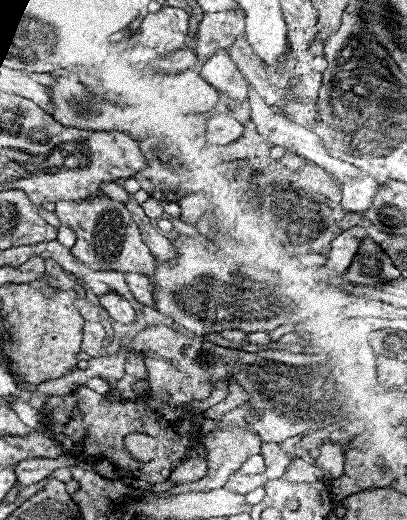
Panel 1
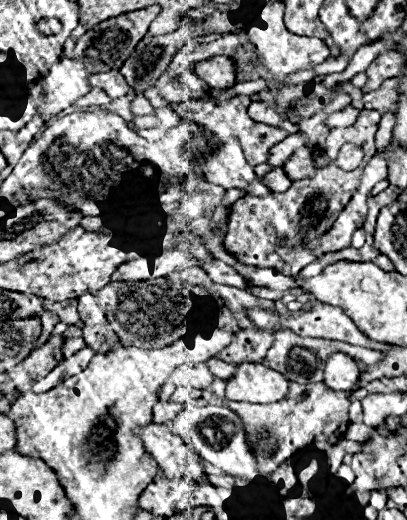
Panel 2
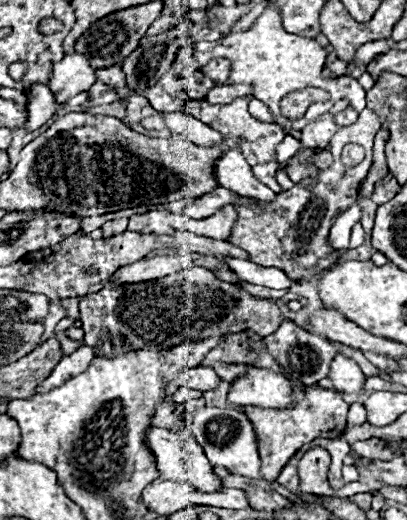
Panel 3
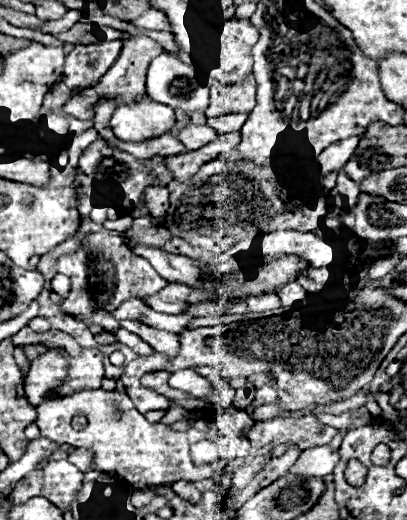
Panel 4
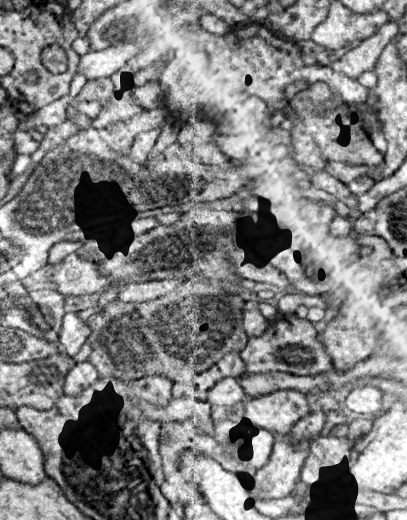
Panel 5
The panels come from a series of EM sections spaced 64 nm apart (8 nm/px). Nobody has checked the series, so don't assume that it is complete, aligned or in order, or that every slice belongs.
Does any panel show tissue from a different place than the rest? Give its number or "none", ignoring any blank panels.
none

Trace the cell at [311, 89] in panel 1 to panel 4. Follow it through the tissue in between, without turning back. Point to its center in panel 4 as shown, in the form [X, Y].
[241, 98]

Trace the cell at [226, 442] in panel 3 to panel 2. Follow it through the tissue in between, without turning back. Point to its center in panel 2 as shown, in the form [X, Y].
[218, 434]

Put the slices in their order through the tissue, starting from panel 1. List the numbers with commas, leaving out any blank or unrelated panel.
1, 5, 4, 3, 2

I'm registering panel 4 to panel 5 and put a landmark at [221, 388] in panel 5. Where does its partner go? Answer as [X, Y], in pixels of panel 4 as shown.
[194, 140]

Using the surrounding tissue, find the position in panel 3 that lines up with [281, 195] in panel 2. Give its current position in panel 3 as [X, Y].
[281, 195]

